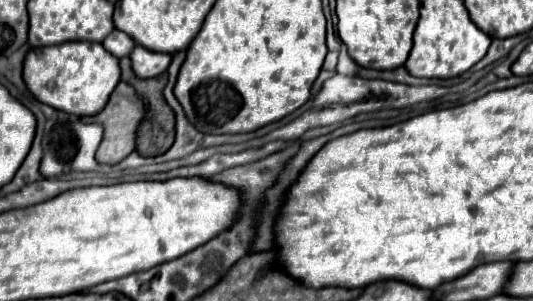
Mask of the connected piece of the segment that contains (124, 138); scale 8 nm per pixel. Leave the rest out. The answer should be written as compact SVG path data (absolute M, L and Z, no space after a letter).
M120 82L118 88L114 90L114 94L110 96L106 108L102 112L98 112L96 116L88 116L84 118L86 122L98 122L104 126L104 140L100 142L100 148L96 152L98 162L102 164L118 164L122 162L130 152L136 150L136 138L138 138L138 126L144 120L144 102L140 100L140 96L136 94L136 90L132 86L128 86L126 82Z

